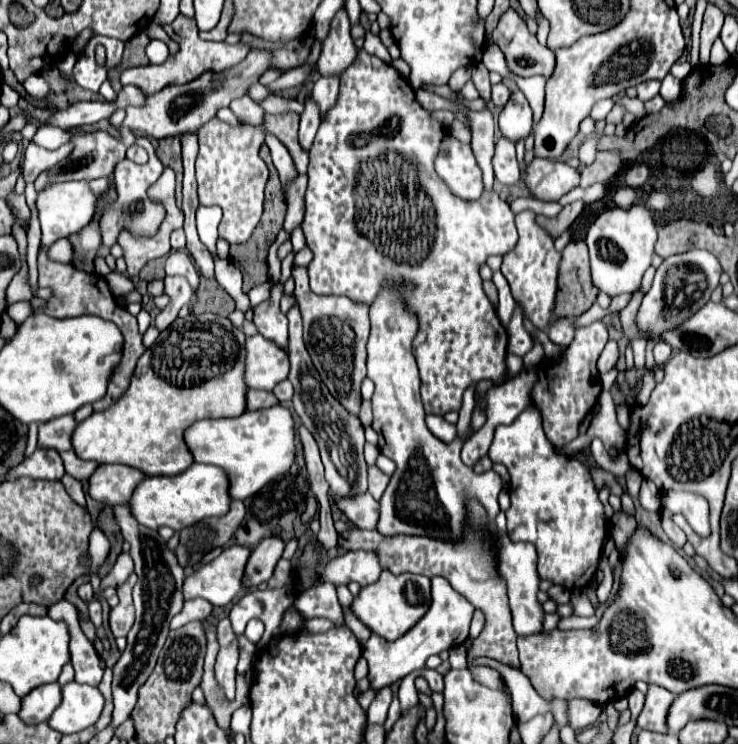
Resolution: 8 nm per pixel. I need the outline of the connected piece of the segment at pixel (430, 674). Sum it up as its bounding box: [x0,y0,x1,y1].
[422,668,444,692]

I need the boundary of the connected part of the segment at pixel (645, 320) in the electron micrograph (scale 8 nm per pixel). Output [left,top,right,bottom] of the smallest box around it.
[638,250,722,340]

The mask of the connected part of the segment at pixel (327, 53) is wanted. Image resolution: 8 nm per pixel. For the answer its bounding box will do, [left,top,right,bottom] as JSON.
[316,8,358,76]

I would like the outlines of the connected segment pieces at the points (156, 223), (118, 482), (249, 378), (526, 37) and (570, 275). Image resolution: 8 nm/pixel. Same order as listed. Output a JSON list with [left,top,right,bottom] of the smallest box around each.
[[100,140,164,248],[88,464,144,504],[244,334,290,390],[492,8,556,78],[554,240,598,318]]

